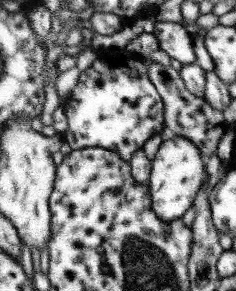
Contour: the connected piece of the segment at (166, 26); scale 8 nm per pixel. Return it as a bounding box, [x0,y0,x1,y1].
[152,20,196,65]

